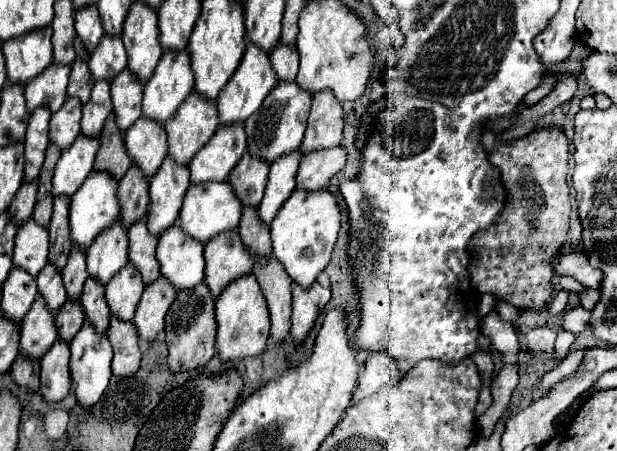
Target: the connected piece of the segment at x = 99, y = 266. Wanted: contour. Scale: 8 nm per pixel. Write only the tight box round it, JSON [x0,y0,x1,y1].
[86,220,128,286]

